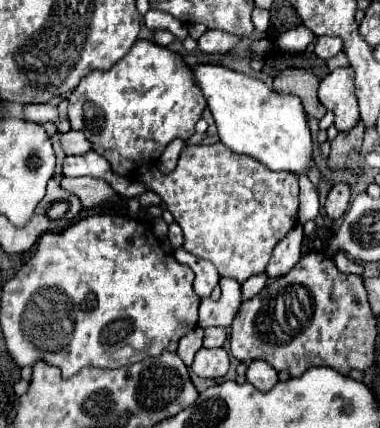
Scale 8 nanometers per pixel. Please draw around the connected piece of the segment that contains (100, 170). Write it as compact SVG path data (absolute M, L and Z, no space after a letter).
M94 150L80 156L66 156L62 170L64 176L94 176L94 178L104 178L108 182L116 180L116 174L110 172L108 162Z

